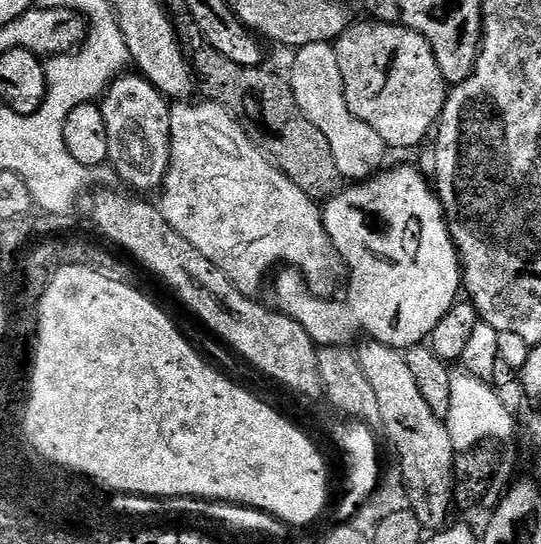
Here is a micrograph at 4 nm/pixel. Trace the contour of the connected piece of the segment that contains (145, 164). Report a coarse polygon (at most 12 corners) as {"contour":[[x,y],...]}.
{"contour":[[134,71],[100,98],[109,164],[157,190],[170,162],[171,102]]}

